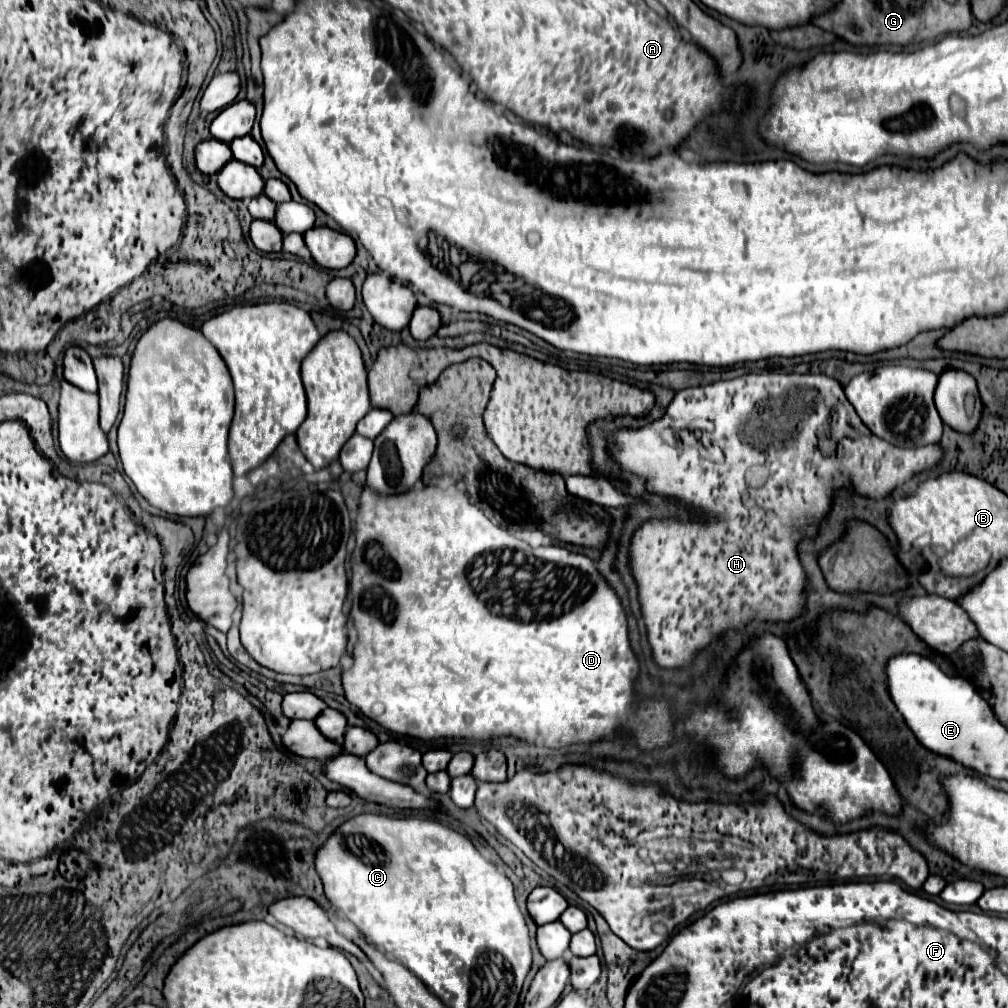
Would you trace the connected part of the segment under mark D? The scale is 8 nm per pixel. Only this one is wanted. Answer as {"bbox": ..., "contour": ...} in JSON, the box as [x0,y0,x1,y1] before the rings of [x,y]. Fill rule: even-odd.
{"bbox":[341,486,681,750],"contour":[[[365,486],[359,498],[359,510],[355,518],[355,550],[351,572],[351,616],[357,628],[357,644],[353,646],[353,666],[349,670],[343,670],[341,682],[345,698],[365,716],[379,722],[383,728],[425,740],[439,736],[491,738],[509,732],[521,740],[525,738],[527,742],[545,748],[593,742],[595,738],[609,736],[619,726],[619,722],[629,724],[635,730],[635,742],[647,750],[671,744],[679,736],[681,728],[671,726],[665,702],[647,702],[641,704],[639,714],[633,712],[633,678],[637,676],[637,660],[633,658],[629,646],[627,618],[619,598],[599,576],[593,560],[583,554],[569,552],[561,546],[527,548],[527,542],[517,540],[505,530],[495,528],[495,524],[479,508],[475,508],[469,498],[455,486],[447,490],[441,490],[437,486],[425,486],[421,490],[411,488],[411,492],[407,490],[395,496],[377,494],[369,486]]]}

